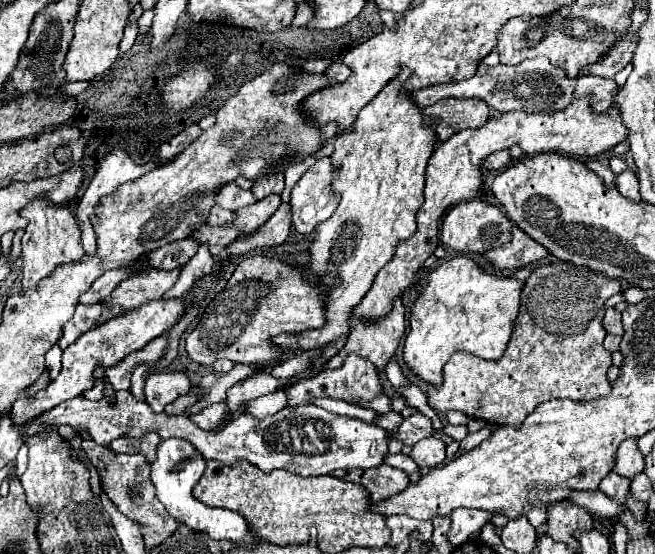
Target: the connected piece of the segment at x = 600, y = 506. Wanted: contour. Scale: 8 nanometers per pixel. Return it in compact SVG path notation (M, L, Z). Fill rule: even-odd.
M596 488L596 490L570 490L570 496L566 498L566 502L584 508L594 518L600 518L600 520L618 518L624 512L622 502L616 498L610 498L600 488Z

